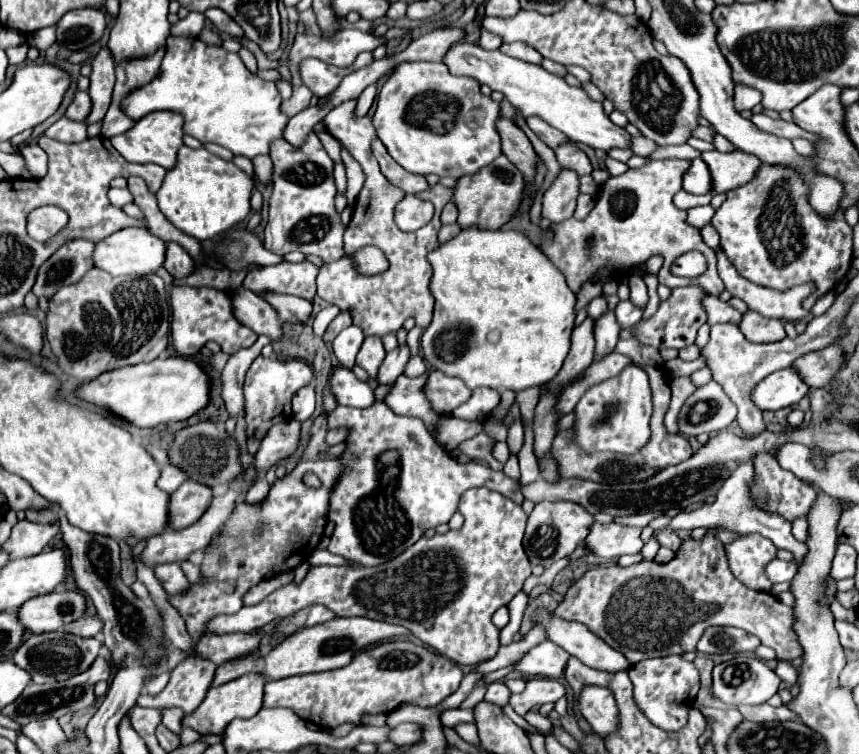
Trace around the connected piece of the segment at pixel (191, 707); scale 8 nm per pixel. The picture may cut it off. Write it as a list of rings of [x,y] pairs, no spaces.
[[[184,660],[172,670],[170,682],[160,694],[142,694],[136,704],[158,710],[182,708],[184,714],[190,714],[202,704],[204,694],[214,678],[214,670],[216,666],[208,660]]]

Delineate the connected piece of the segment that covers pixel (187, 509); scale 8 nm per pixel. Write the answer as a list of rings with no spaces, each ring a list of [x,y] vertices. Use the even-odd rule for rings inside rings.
[[[186,480],[174,494],[170,494],[168,528],[180,530],[194,524],[206,512],[210,500],[212,500],[212,490],[208,486]]]

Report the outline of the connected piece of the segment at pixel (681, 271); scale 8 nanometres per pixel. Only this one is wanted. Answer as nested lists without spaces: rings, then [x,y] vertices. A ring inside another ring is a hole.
[[[686,252],[672,264],[672,274],[684,278],[698,278],[706,272],[706,258],[700,252]]]

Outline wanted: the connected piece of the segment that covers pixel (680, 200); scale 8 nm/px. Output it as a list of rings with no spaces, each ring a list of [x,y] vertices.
[[[680,190],[680,192],[674,196],[674,204],[676,204],[678,208],[682,208],[682,210],[690,210],[690,208],[694,208],[694,206],[710,204],[710,200],[712,200],[712,192],[698,196],[698,194],[690,194],[690,192]]]

